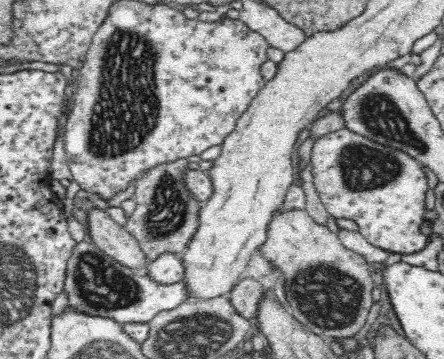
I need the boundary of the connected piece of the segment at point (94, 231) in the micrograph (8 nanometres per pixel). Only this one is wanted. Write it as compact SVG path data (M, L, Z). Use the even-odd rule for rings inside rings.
M91 209L87 214L92 242L119 264L135 270L147 269L147 255L139 241L123 226L116 223L105 210Z

